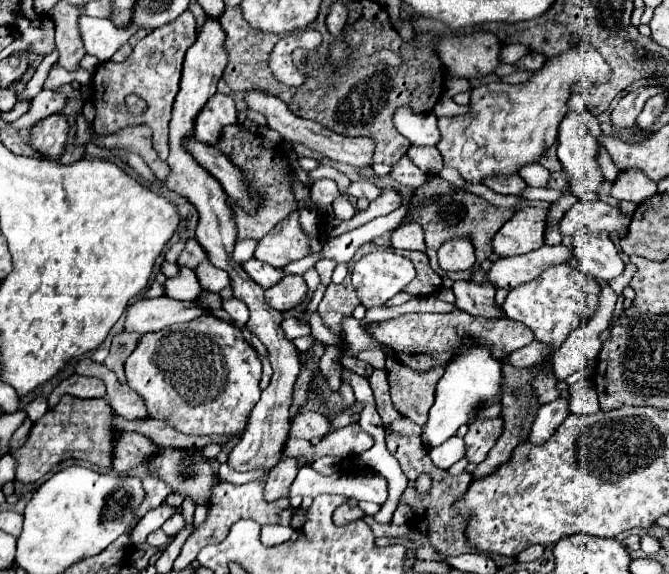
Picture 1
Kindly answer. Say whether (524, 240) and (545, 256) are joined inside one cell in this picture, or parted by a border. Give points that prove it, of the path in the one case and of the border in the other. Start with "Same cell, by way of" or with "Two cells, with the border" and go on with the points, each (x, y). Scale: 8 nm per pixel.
Two cells, with the border (501, 258), (523, 255), (524, 253), (530, 253), (530, 251), (534, 251), (534, 249), (539, 249), (540, 247), (543, 247), (545, 244)

